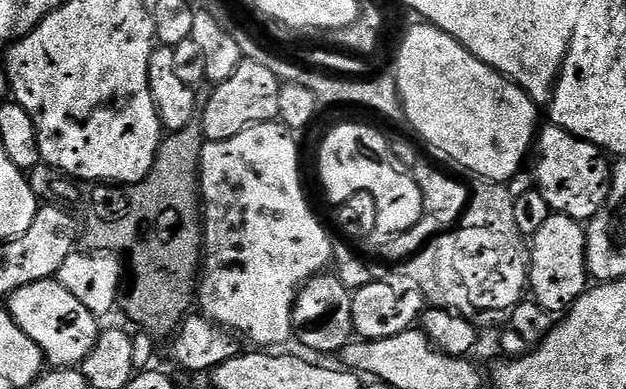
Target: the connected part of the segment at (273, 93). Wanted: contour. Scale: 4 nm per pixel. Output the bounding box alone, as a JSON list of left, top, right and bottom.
[200,60,283,142]

